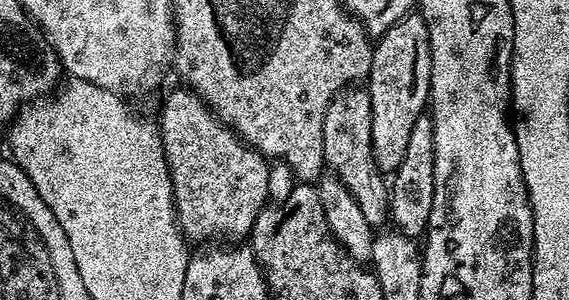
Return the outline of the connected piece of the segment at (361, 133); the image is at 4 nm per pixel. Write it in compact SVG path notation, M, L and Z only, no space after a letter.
M366 88L342 89L331 100L329 111L325 113L325 155L323 159L326 168L331 170L334 176L339 177L341 183L345 183L345 187L349 187L349 195L357 199L357 207L361 207L366 221L372 227L383 227L379 225L388 224L391 211L391 191L384 170L379 169L377 159L373 159L373 111L371 110L371 96L367 94Z

